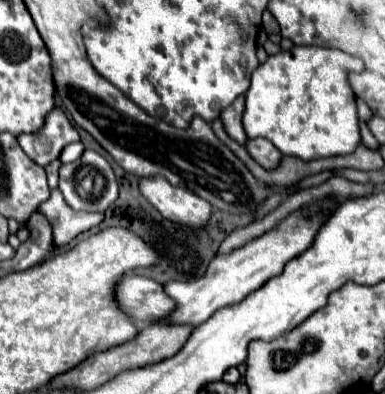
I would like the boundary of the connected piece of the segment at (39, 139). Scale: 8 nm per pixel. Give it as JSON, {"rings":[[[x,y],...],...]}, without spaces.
{"rings":[[[54,108],[46,116],[44,126],[38,132],[18,136],[18,144],[24,150],[24,154],[30,156],[30,160],[34,160],[38,166],[50,164],[60,156],[66,144],[78,140],[80,136],[76,128],[70,124],[68,116],[60,108]]]}

